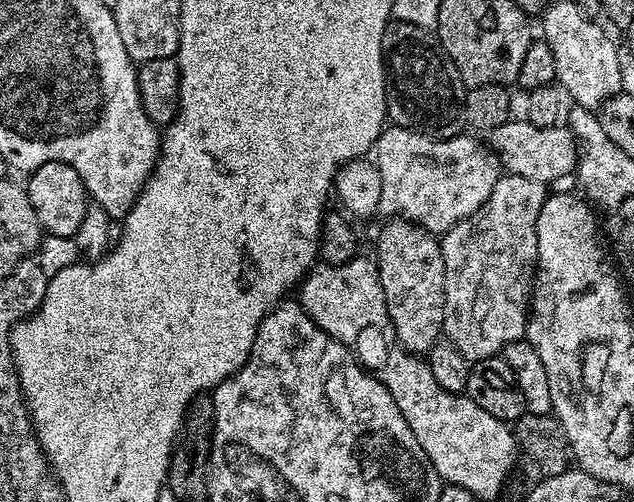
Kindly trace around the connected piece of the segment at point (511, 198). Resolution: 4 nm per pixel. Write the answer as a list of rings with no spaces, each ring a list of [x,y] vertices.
[[[505,173],[495,183],[491,195],[472,217],[455,223],[439,240],[445,268],[444,336],[469,362],[498,356],[512,341],[525,337],[527,314],[531,309],[531,290],[537,271],[539,235],[537,220],[547,196],[546,182]]]

